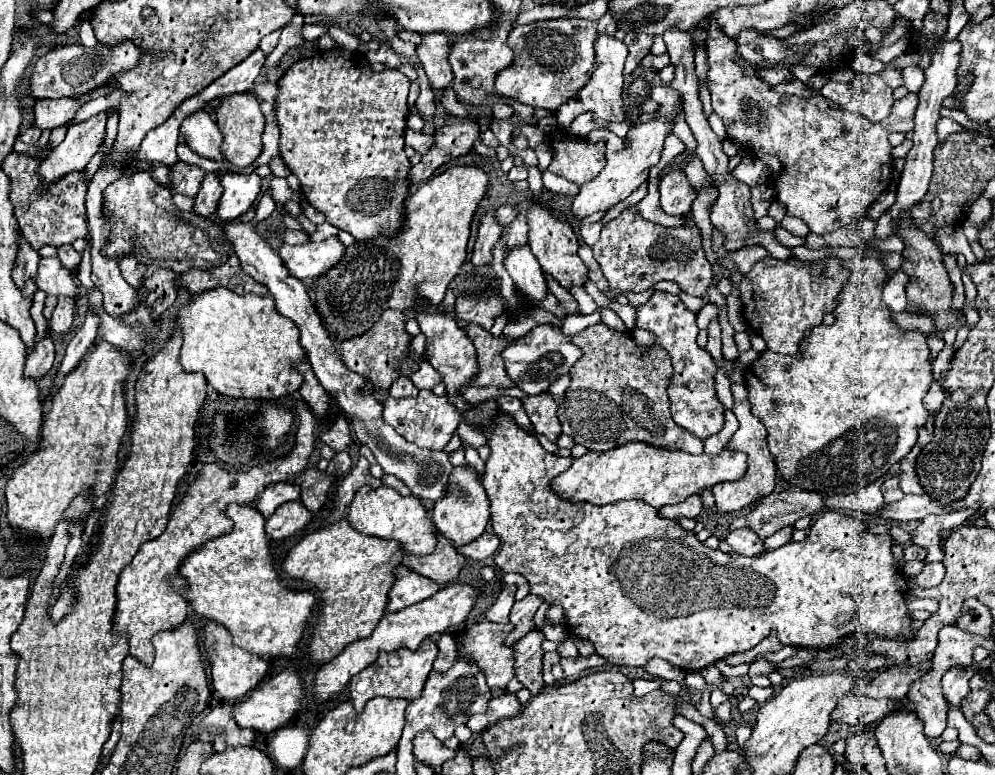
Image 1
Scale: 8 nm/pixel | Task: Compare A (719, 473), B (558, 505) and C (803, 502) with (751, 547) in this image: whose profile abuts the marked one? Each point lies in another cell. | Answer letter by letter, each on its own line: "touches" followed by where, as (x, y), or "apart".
A: apart
B: touches (746, 555)
C: touches (750, 529)

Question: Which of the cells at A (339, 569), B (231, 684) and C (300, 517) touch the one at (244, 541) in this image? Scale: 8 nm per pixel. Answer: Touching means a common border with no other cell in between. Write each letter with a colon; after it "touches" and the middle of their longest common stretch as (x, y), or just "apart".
A: touches (316, 592)
B: touches (233, 642)
C: touches (265, 530)

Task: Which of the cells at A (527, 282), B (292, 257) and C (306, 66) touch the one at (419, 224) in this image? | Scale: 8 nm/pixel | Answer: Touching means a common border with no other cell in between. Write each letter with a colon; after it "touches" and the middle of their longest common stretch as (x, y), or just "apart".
A: apart
B: touches (333, 266)
C: touches (401, 228)

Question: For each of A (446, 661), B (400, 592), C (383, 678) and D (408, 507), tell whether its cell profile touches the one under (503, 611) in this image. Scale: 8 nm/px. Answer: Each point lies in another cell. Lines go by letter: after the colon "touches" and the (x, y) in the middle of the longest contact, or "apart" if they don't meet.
A: apart
B: apart
C: apart
D: apart

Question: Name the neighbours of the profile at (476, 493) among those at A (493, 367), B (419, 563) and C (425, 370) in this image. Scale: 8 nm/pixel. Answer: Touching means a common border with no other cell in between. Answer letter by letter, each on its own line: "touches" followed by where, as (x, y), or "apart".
A: apart
B: touches (448, 539)
C: apart

